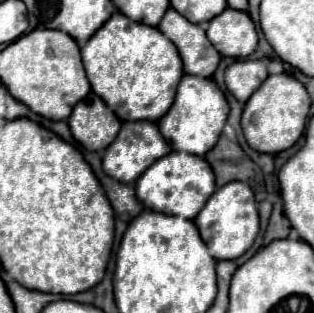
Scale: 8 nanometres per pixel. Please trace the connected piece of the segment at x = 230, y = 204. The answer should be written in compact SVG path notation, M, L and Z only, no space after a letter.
M231 181L217 189L205 207L199 211L195 217L195 225L207 243L211 255L221 261L221 259L237 259L241 257L255 241L259 233L259 213L257 213L257 201L251 191L251 187L243 181Z

